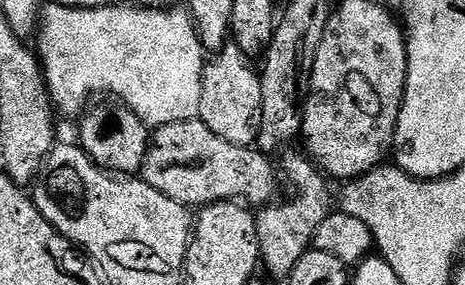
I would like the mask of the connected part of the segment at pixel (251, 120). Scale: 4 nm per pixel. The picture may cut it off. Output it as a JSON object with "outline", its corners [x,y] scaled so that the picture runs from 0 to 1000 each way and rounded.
{"outline":[[[492,151],[477,179],[456,196],[439,225],[432,312],[432,382],[426,414],[477,491],[492,495],[495,505],[542,512],[551,498],[553,453],[557,449],[557,411],[561,375],[561,305],[559,260],[538,221],[538,204],[516,175],[505,154]]]}

